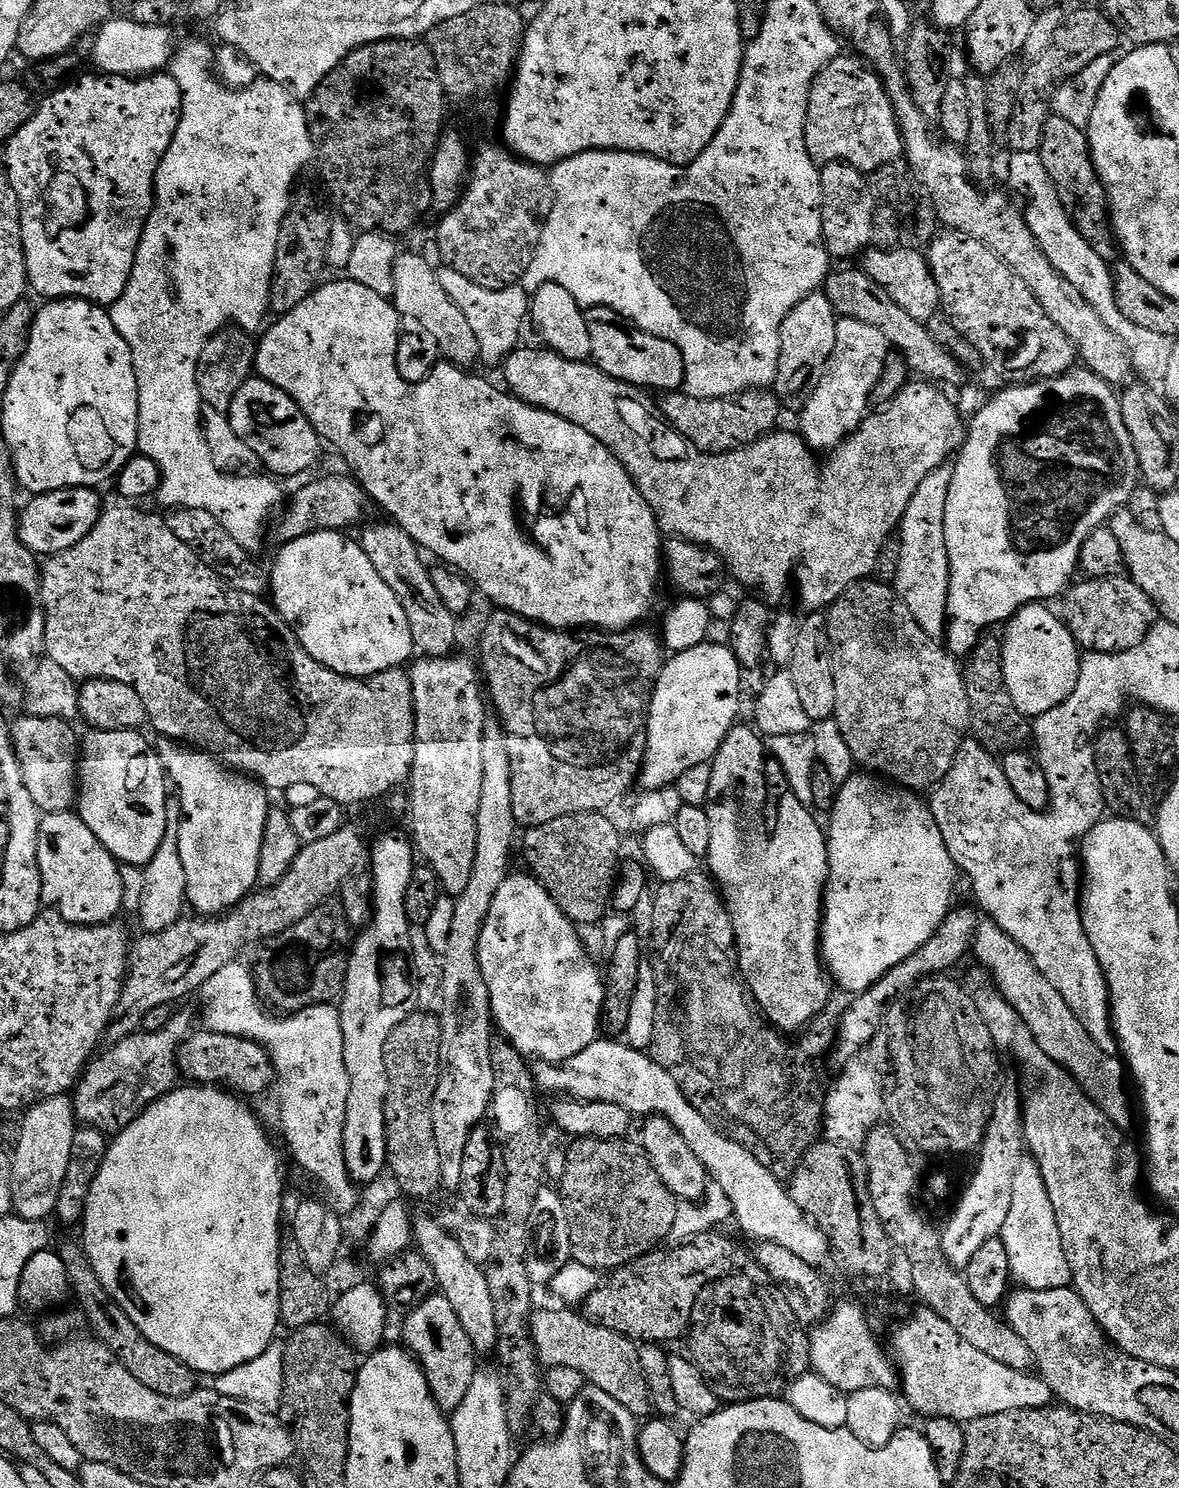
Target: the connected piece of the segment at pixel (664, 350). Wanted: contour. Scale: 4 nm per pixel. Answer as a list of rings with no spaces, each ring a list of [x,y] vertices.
[[[589,308],[584,313],[586,326],[590,326],[591,363],[610,378],[635,384],[641,390],[680,390],[685,387],[684,363],[678,346],[666,342],[635,324],[629,324],[609,308]]]

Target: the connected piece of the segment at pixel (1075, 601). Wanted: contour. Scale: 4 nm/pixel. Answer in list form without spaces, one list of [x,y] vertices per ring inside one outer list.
[[[1127,575],[1094,580],[1081,579],[1063,593],[1062,619],[1081,649],[1094,652],[1125,652],[1142,642],[1142,638],[1157,623],[1154,602]]]

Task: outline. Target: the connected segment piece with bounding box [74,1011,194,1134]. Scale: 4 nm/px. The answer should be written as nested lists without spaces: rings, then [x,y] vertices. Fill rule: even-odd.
[[[177,1011],[162,1030],[138,1031],[115,1041],[109,1052],[101,1051],[85,1068],[74,1089],[77,1121],[105,1134],[118,1134],[130,1127],[153,1102],[177,1087],[180,1048],[193,1031],[191,1014]]]

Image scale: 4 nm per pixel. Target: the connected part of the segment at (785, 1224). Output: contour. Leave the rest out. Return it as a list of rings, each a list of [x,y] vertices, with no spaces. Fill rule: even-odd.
[[[597,1038],[564,1065],[538,1060],[532,1067],[537,1086],[549,1092],[552,1098],[614,1102],[614,1106],[622,1106],[622,1110],[631,1112],[636,1118],[661,1116],[668,1119],[703,1162],[709,1177],[722,1186],[726,1198],[730,1198],[732,1203],[735,1223],[740,1223],[741,1230],[749,1232],[753,1241],[786,1246],[786,1250],[798,1254],[802,1262],[813,1266],[823,1265],[823,1260],[830,1256],[828,1240],[822,1228],[813,1224],[796,1205],[791,1191],[785,1185],[784,1188],[780,1185],[783,1184],[781,1177],[762,1166],[762,1162],[758,1162],[750,1150],[702,1118],[702,1114],[698,1114],[698,1110],[694,1110],[692,1103],[684,1097],[670,1072],[643,1049],[632,1048],[614,1038]]]

